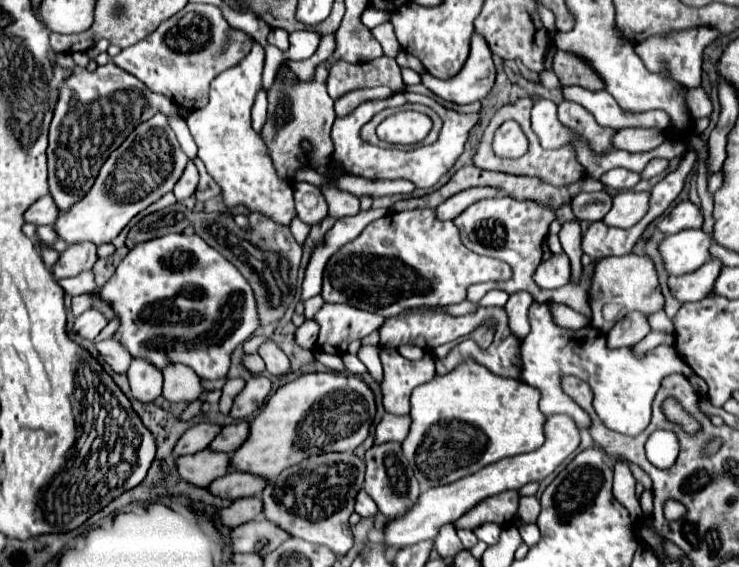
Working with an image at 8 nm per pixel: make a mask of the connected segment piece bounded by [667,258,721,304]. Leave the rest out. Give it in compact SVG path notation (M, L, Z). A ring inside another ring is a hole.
M711 258L709 262L705 262L701 268L697 268L691 274L671 276L667 280L671 296L675 300L679 300L681 304L703 300L705 296L709 296L713 292L713 284L719 276L719 270L721 270L721 262L717 258Z

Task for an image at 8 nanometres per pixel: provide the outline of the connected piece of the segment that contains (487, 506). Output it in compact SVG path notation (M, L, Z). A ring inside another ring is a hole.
M509 490L509 492L497 494L495 498L487 498L487 502L479 502L475 510L469 510L467 514L463 514L463 518L455 520L453 526L471 530L485 522L499 522L501 526L511 524L515 520L517 508L519 508L519 494L515 490Z

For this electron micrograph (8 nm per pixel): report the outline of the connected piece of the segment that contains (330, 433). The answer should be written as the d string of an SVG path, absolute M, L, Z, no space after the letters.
M337 372L303 374L281 386L263 406L249 426L249 436L235 454L231 470L249 472L273 482L283 470L303 462L303 458L327 452L353 452L369 434L375 416L373 392L357 376Z

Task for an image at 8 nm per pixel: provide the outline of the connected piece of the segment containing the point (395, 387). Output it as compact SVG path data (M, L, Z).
M381 348L379 356L385 370L385 378L381 382L383 408L389 414L405 416L409 414L409 396L413 388L435 376L435 358L425 354L425 358L411 362L393 348Z

